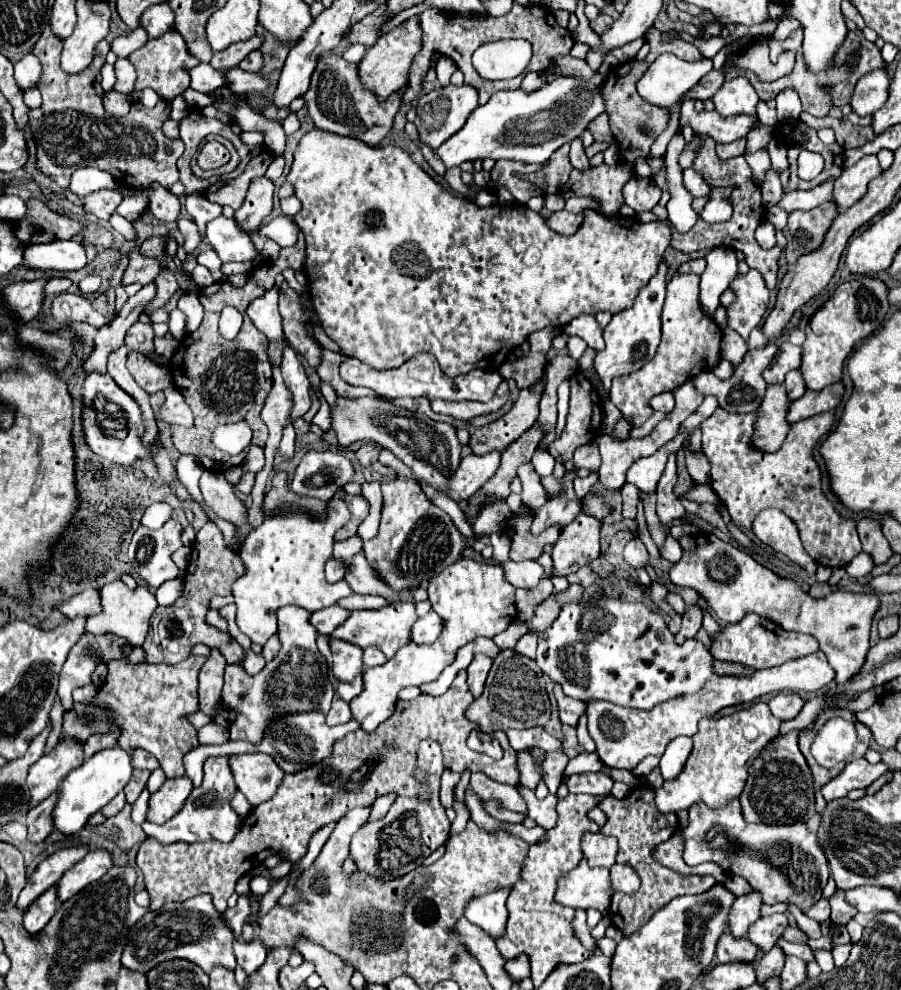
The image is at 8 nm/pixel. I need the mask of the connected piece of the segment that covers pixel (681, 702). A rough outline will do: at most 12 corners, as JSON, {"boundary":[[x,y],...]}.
{"boundary":[[815,654],[715,676],[653,710],[587,704],[599,760],[633,770],[701,718],[765,694],[817,692],[835,678]]}

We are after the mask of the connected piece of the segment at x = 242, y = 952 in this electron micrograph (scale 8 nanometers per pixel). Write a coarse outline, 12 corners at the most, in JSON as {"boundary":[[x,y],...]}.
{"boundary":[[257,940],[233,942],[237,964],[247,974],[267,958],[267,948]]}

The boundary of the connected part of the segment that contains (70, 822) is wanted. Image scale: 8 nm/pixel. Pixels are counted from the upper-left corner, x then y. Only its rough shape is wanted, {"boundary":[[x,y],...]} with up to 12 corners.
{"boundary":[[99,750],[61,782],[53,828],[77,834],[125,788],[131,756]]}

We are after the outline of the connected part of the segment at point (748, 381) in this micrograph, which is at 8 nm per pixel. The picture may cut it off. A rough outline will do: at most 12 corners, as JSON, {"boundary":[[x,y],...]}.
{"boundary":[[777,346],[751,348],[731,380],[712,371],[691,382],[729,412],[755,412],[765,394],[761,372]]}

